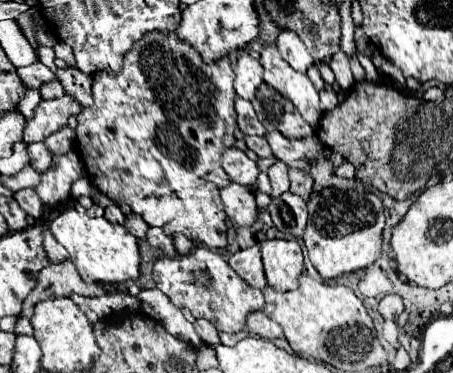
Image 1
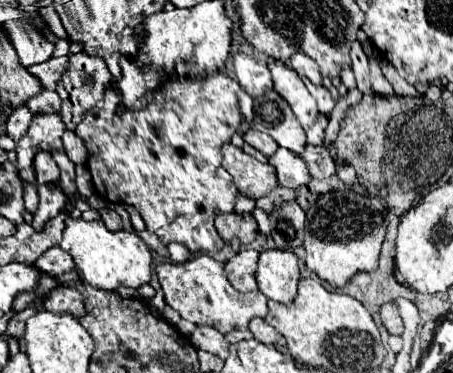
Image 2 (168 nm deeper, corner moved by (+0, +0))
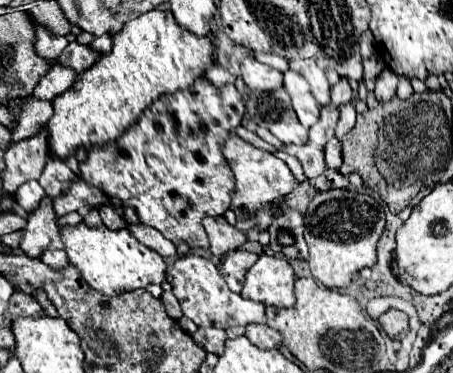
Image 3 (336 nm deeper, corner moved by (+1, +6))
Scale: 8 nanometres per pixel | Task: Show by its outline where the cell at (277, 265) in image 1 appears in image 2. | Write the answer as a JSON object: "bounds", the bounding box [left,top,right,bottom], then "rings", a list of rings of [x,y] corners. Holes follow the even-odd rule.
{"bounds":[256,250,300,304],"rings":[[[266,250],[260,254],[256,284],[258,290],[268,298],[282,304],[292,304],[296,296],[300,270],[294,252]]]}

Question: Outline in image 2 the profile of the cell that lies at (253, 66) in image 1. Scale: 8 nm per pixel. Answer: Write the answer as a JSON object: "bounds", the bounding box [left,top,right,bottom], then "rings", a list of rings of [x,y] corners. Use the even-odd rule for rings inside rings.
{"bounds":[234,54,272,98],"rings":[[[234,54],[234,66],[236,66],[236,78],[240,86],[252,98],[264,96],[264,92],[272,88],[272,76],[266,62],[254,60],[246,54]]]}

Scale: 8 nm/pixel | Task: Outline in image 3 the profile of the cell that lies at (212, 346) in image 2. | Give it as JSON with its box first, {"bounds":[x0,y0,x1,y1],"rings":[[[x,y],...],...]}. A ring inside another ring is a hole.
{"bounds":[193,328,225,356],"rings":[[[199,328],[195,334],[193,334],[193,340],[205,348],[207,352],[213,352],[217,356],[223,354],[225,350],[225,330],[219,330],[219,328]]]}

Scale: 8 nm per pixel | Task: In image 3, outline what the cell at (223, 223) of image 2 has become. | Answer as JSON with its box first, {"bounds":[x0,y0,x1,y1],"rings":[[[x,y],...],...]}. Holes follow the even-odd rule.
{"bounds":[203,216,247,256],"rings":[[[223,216],[221,218],[203,218],[203,226],[211,242],[211,252],[215,256],[223,256],[229,250],[237,250],[239,246],[247,242],[247,234],[237,230],[235,226],[229,226]]]}

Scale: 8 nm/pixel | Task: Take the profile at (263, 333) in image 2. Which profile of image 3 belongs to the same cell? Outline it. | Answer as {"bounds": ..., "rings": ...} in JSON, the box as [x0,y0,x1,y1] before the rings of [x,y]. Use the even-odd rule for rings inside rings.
{"bounds":[245,324,281,350],"rings":[[[249,324],[245,336],[259,348],[271,350],[277,348],[281,344],[281,334],[273,328],[269,328],[267,324]]]}

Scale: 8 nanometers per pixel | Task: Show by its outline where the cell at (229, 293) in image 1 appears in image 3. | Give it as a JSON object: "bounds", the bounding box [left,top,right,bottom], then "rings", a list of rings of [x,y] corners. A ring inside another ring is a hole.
{"bounds":[171,254,265,328],"rings":[[[187,254],[175,260],[171,268],[171,284],[173,294],[177,296],[181,310],[187,318],[191,318],[197,326],[213,326],[213,328],[231,328],[231,326],[247,326],[251,322],[263,324],[265,322],[265,306],[255,300],[247,300],[241,294],[229,290],[227,282],[223,280],[219,268],[205,256]]]}

